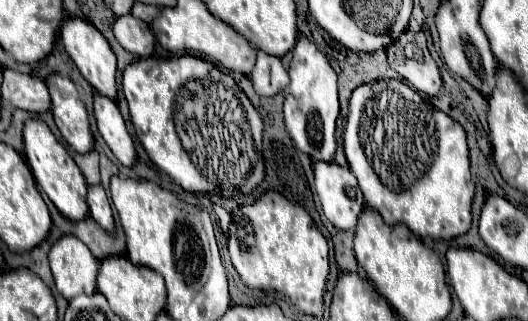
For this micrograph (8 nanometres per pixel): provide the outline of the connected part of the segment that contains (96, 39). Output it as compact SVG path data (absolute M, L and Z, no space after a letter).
M67 17L61 25L61 43L63 43L65 51L69 53L69 57L73 59L73 63L79 67L81 75L93 85L93 89L105 97L115 99L115 95L117 95L117 87L115 87L117 61L115 61L115 53L111 51L109 43L99 33L99 29L83 17L81 19L79 17Z

